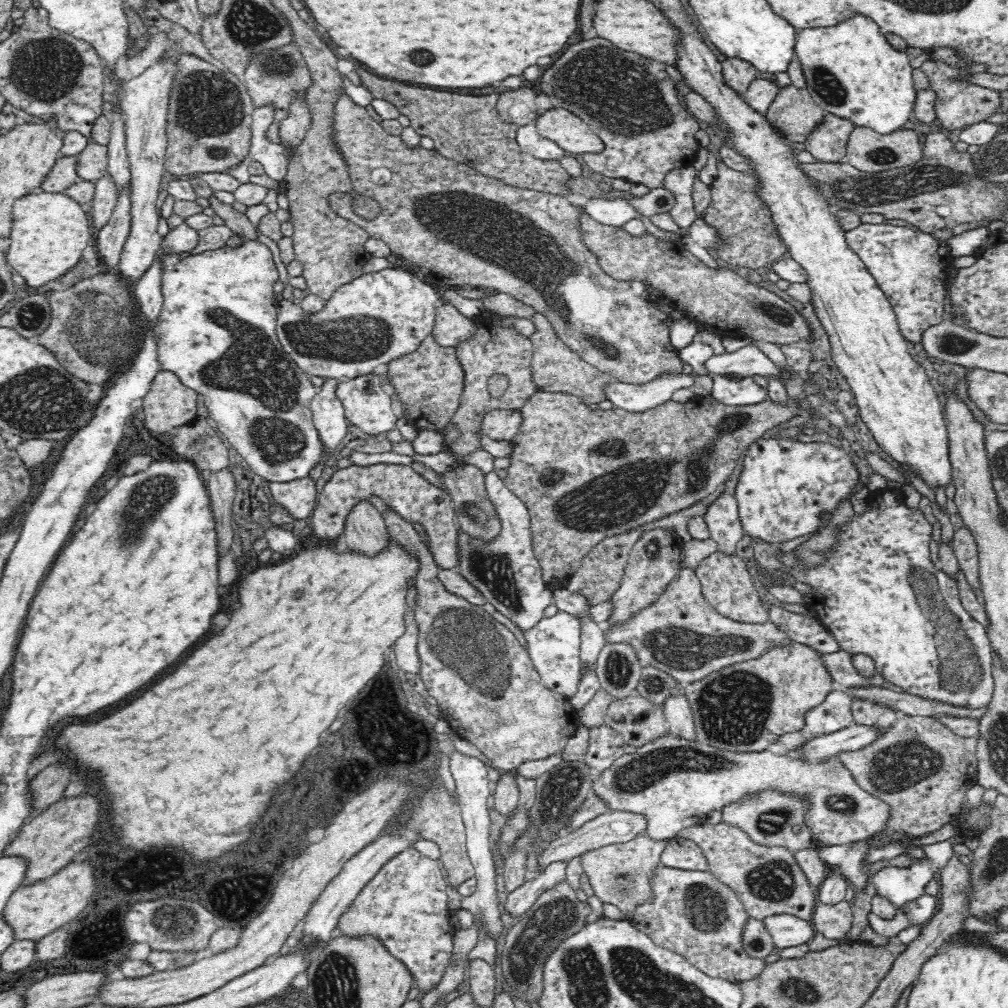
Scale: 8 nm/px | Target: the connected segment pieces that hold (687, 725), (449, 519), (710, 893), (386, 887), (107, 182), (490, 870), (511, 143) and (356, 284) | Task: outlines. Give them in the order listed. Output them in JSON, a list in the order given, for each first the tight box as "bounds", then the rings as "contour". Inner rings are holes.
[{"bounds":[662,694,697,740],"contour":[[[683,694],[668,696],[662,706],[665,720],[670,732],[686,740],[694,740],[697,736],[695,733],[695,718],[691,711],[688,697]]]},{"bounds":[311,464,460,569],"contour":[[[374,464],[373,466],[350,466],[338,469],[324,484],[311,512],[312,530],[322,542],[333,542],[344,532],[344,520],[352,506],[360,498],[376,494],[392,510],[408,522],[420,522],[426,528],[432,556],[440,569],[453,569],[460,564],[459,528],[455,519],[455,508],[449,492],[432,484],[426,476],[416,472],[412,466],[400,464]]]},{"bounds":[629,862,765,983],"contour":[[[661,862],[656,871],[653,871],[650,890],[651,899],[636,904],[632,908],[629,920],[639,932],[646,934],[656,945],[681,954],[690,964],[712,978],[724,978],[728,982],[740,983],[762,972],[765,962],[748,956],[742,949],[744,924],[749,914],[736,893],[728,885],[718,881],[711,871],[669,868]]]},{"bounds":[336,847,454,990],"contour":[[[414,847],[389,861],[342,914],[336,931],[348,936],[371,934],[380,938],[388,953],[402,961],[418,980],[419,989],[430,990],[439,984],[454,954],[448,885],[436,860],[420,854]]]},{"bounds":[87,174,117,232],"contour":[[[108,174],[94,181],[95,193],[90,201],[92,205],[87,212],[91,228],[94,232],[102,230],[111,219],[112,213],[117,205],[116,185],[108,177]]]},{"bounds":[448,751,502,938],"contour":[[[453,751],[448,756],[449,770],[455,780],[456,790],[459,800],[459,808],[463,817],[463,824],[466,830],[467,854],[471,864],[475,869],[475,876],[478,879],[478,890],[467,897],[461,897],[460,908],[470,910],[473,916],[481,914],[483,922],[487,924],[487,933],[496,938],[502,930],[502,920],[500,919],[500,910],[498,910],[498,896],[496,895],[497,873],[492,848],[490,848],[490,826],[491,819],[489,808],[487,806],[488,797],[490,797],[490,779],[486,773],[484,762],[477,757],[464,755],[460,751]]]},{"bounds":[356,68,573,197],"contour":[[[356,68],[362,85],[370,90],[374,98],[382,98],[392,102],[400,111],[400,115],[408,117],[411,121],[411,127],[420,134],[420,136],[429,136],[435,144],[435,149],[457,163],[466,164],[475,168],[478,172],[486,176],[492,176],[506,184],[525,189],[534,189],[543,193],[560,195],[567,197],[573,194],[569,189],[569,182],[573,177],[560,165],[558,161],[543,160],[539,164],[534,163],[532,156],[526,154],[517,143],[518,125],[504,123],[499,118],[497,112],[497,102],[499,94],[488,94],[488,96],[460,96],[456,92],[438,92],[430,88],[414,88],[406,86],[394,80],[382,80],[376,74],[370,74],[362,68]]]},{"bounds":[276,266,439,380],"contour":[[[400,266],[388,267],[373,273],[363,273],[360,278],[343,284],[328,298],[323,308],[312,315],[308,315],[300,304],[283,299],[277,303],[276,333],[283,352],[289,354],[310,377],[320,376],[324,380],[340,380],[344,377],[354,379],[370,374],[377,366],[390,364],[416,352],[424,339],[433,332],[439,305],[438,296],[431,285]]]}]

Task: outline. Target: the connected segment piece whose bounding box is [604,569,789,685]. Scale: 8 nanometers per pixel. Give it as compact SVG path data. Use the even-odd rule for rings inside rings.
M680 569L677 577L668 584L665 592L652 605L634 612L628 620L616 622L604 628L606 642L626 642L634 647L642 666L651 666L668 673L674 680L684 684L695 683L711 672L722 670L730 664L738 664L758 658L766 648L776 644L788 644L789 638L772 621L764 624L736 622L720 614L712 605L706 604L701 582L692 569Z

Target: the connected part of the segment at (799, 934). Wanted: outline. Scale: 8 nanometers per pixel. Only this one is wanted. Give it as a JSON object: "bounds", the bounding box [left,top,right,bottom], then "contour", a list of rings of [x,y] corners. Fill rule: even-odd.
{"bounds":[763,915,816,948],"contour":[[[774,915],[763,918],[776,948],[789,948],[810,943],[816,931],[811,921],[792,915]]]}

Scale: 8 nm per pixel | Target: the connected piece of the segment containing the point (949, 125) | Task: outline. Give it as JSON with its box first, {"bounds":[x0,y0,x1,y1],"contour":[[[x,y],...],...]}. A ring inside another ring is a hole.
{"bounds":[920,58,1002,133],"contour":[[[928,58],[920,67],[926,75],[930,88],[936,93],[934,102],[935,121],[934,127],[944,133],[963,131],[965,128],[984,122],[997,114],[1002,97],[1000,91],[984,88],[971,82],[976,74],[969,71],[969,67],[946,63],[941,59]]]}

